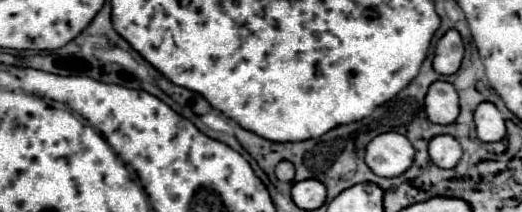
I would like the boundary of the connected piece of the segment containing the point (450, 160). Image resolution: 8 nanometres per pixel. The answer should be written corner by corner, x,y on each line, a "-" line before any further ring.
438,136
438,138
430,140
428,154
438,168
450,170
460,162
462,148
454,136

